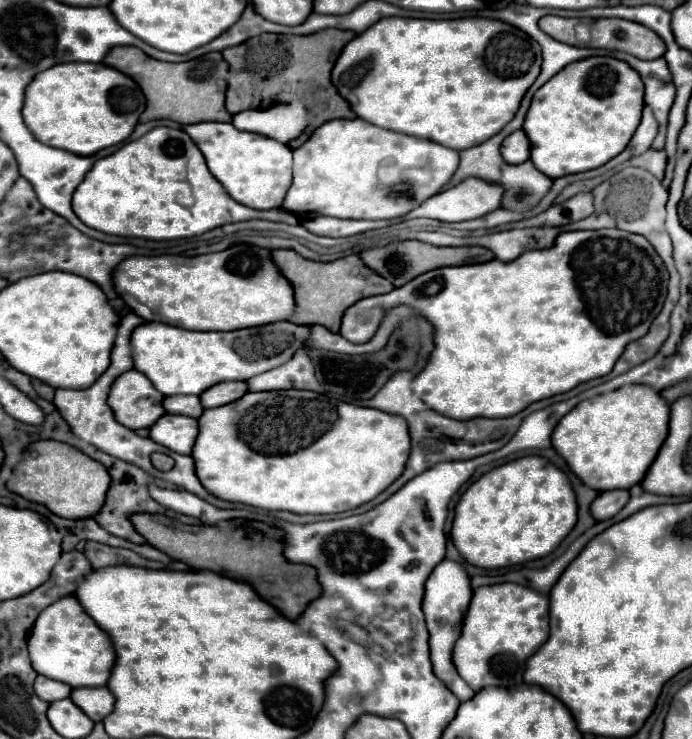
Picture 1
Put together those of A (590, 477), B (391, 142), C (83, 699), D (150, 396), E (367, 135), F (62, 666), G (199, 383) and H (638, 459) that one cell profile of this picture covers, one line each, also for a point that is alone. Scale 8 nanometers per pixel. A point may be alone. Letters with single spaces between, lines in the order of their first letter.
A H
B E
C
D
F
G

